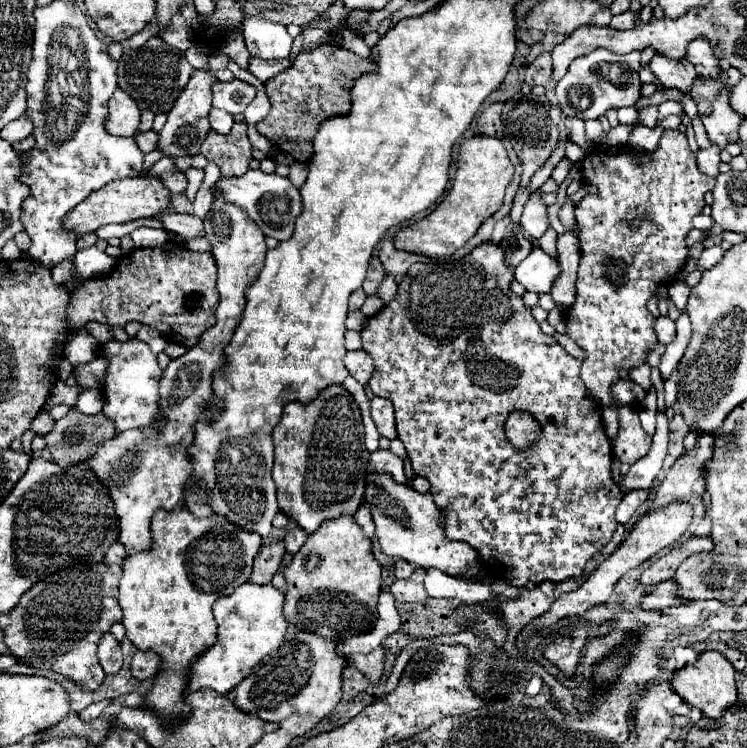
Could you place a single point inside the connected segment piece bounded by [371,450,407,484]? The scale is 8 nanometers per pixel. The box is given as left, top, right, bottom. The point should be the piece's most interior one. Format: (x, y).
(385, 461)

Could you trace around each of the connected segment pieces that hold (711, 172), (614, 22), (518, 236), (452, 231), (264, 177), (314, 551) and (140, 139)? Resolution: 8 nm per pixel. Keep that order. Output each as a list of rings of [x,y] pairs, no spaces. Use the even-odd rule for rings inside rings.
[[[715,144],[709,146],[709,148],[705,148],[705,150],[699,148],[699,154],[697,154],[697,166],[699,166],[699,170],[703,174],[715,178],[719,174],[719,170],[717,170],[719,168],[719,162],[721,162],[719,160],[719,154],[721,154],[721,150],[715,148]]]
[[[629,10],[629,12],[625,12],[625,14],[613,16],[611,22],[609,22],[609,26],[611,26],[611,28],[619,28],[619,30],[629,30],[629,28],[633,28],[633,26],[635,26],[635,24],[633,24],[633,12]]]
[[[511,226],[511,230],[501,240],[501,248],[505,252],[507,266],[515,268],[531,252],[531,242],[523,236],[523,232],[517,226]]]
[[[483,134],[467,138],[459,148],[457,178],[449,194],[429,216],[401,228],[395,236],[395,248],[431,258],[451,256],[455,250],[463,248],[467,240],[475,236],[477,228],[503,206],[505,188],[513,180],[513,174],[515,166],[511,164],[507,150],[499,138]]]
[[[249,170],[243,176],[229,176],[219,178],[219,182],[213,188],[215,202],[221,204],[235,204],[251,216],[251,220],[261,228],[265,236],[273,236],[275,240],[287,240],[293,234],[295,222],[293,222],[293,206],[295,206],[295,218],[301,210],[301,196],[299,190],[293,188],[289,178],[283,178],[279,174],[265,174],[263,170]]]
[[[339,516],[327,520],[307,536],[303,548],[293,556],[291,564],[285,566],[283,576],[287,580],[283,616],[289,624],[299,630],[319,634],[323,638],[349,638],[369,632],[377,622],[377,598],[381,592],[381,564],[371,552],[371,540],[355,524],[353,516]]]
[[[155,130],[137,132],[137,134],[135,134],[135,142],[137,142],[139,150],[141,150],[143,154],[147,154],[147,152],[157,150],[157,144],[159,144],[159,134],[157,134]]]

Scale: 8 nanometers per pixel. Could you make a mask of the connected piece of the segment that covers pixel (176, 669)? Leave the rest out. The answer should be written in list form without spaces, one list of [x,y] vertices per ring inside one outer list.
[[[183,506],[175,512],[155,512],[151,520],[151,538],[155,540],[155,544],[151,544],[151,552],[135,552],[123,560],[119,604],[123,608],[123,626],[127,630],[127,638],[139,650],[155,650],[163,658],[159,678],[155,680],[153,690],[145,696],[145,706],[157,712],[159,718],[163,716],[163,720],[171,720],[173,716],[177,718],[189,712],[187,704],[183,704],[183,688],[191,664],[199,652],[215,642],[217,622],[213,616],[213,602],[249,580],[253,558],[261,548],[261,536],[231,524],[231,520],[215,516],[215,512],[207,518],[191,516],[191,512],[187,512]]]

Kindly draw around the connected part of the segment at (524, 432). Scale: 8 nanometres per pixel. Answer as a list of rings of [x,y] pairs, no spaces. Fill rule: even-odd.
[[[511,412],[511,416],[505,422],[505,434],[507,440],[515,448],[531,448],[535,440],[539,440],[539,422],[529,414],[529,412]]]

